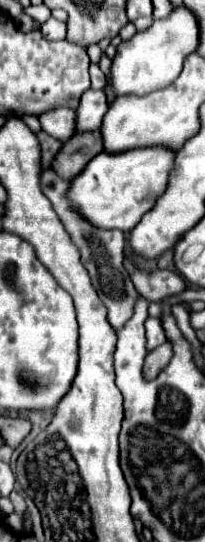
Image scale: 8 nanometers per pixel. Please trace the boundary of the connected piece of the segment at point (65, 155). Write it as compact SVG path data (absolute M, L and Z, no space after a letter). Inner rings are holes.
M99 130L95 132L81 132L75 134L67 144L61 146L61 150L55 154L51 168L55 170L55 174L59 174L59 178L63 180L71 180L75 178L85 164L97 156L103 150L101 144L101 134Z

